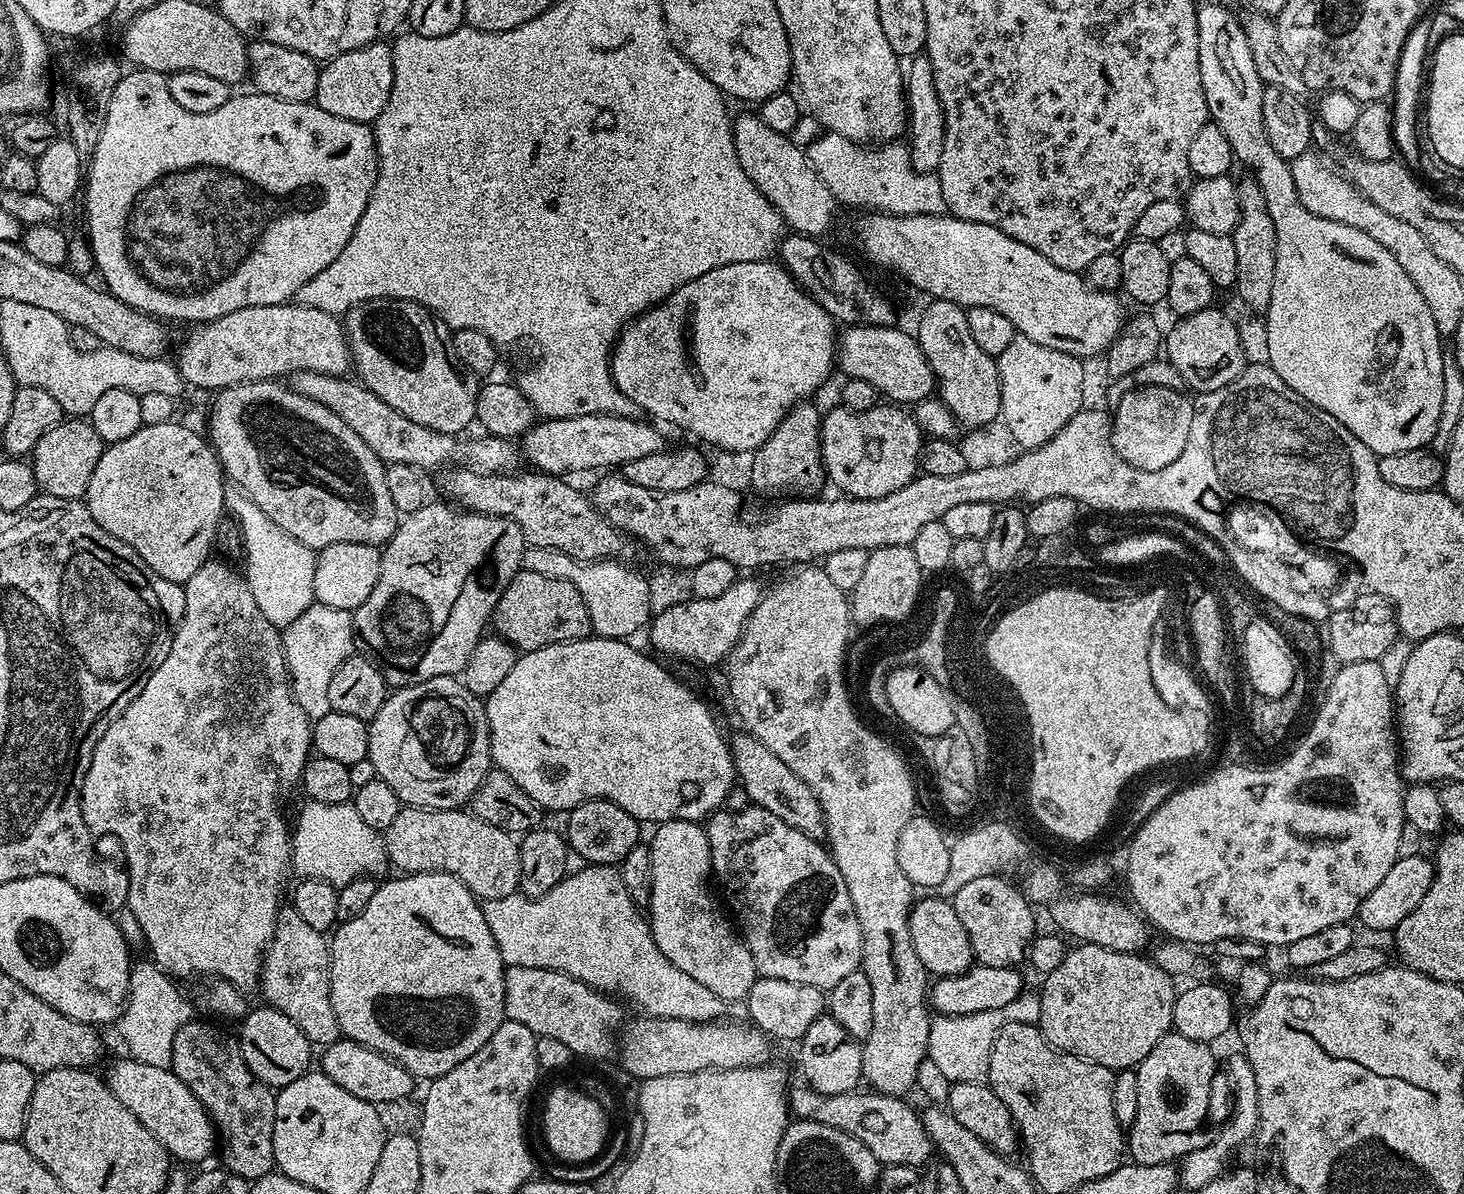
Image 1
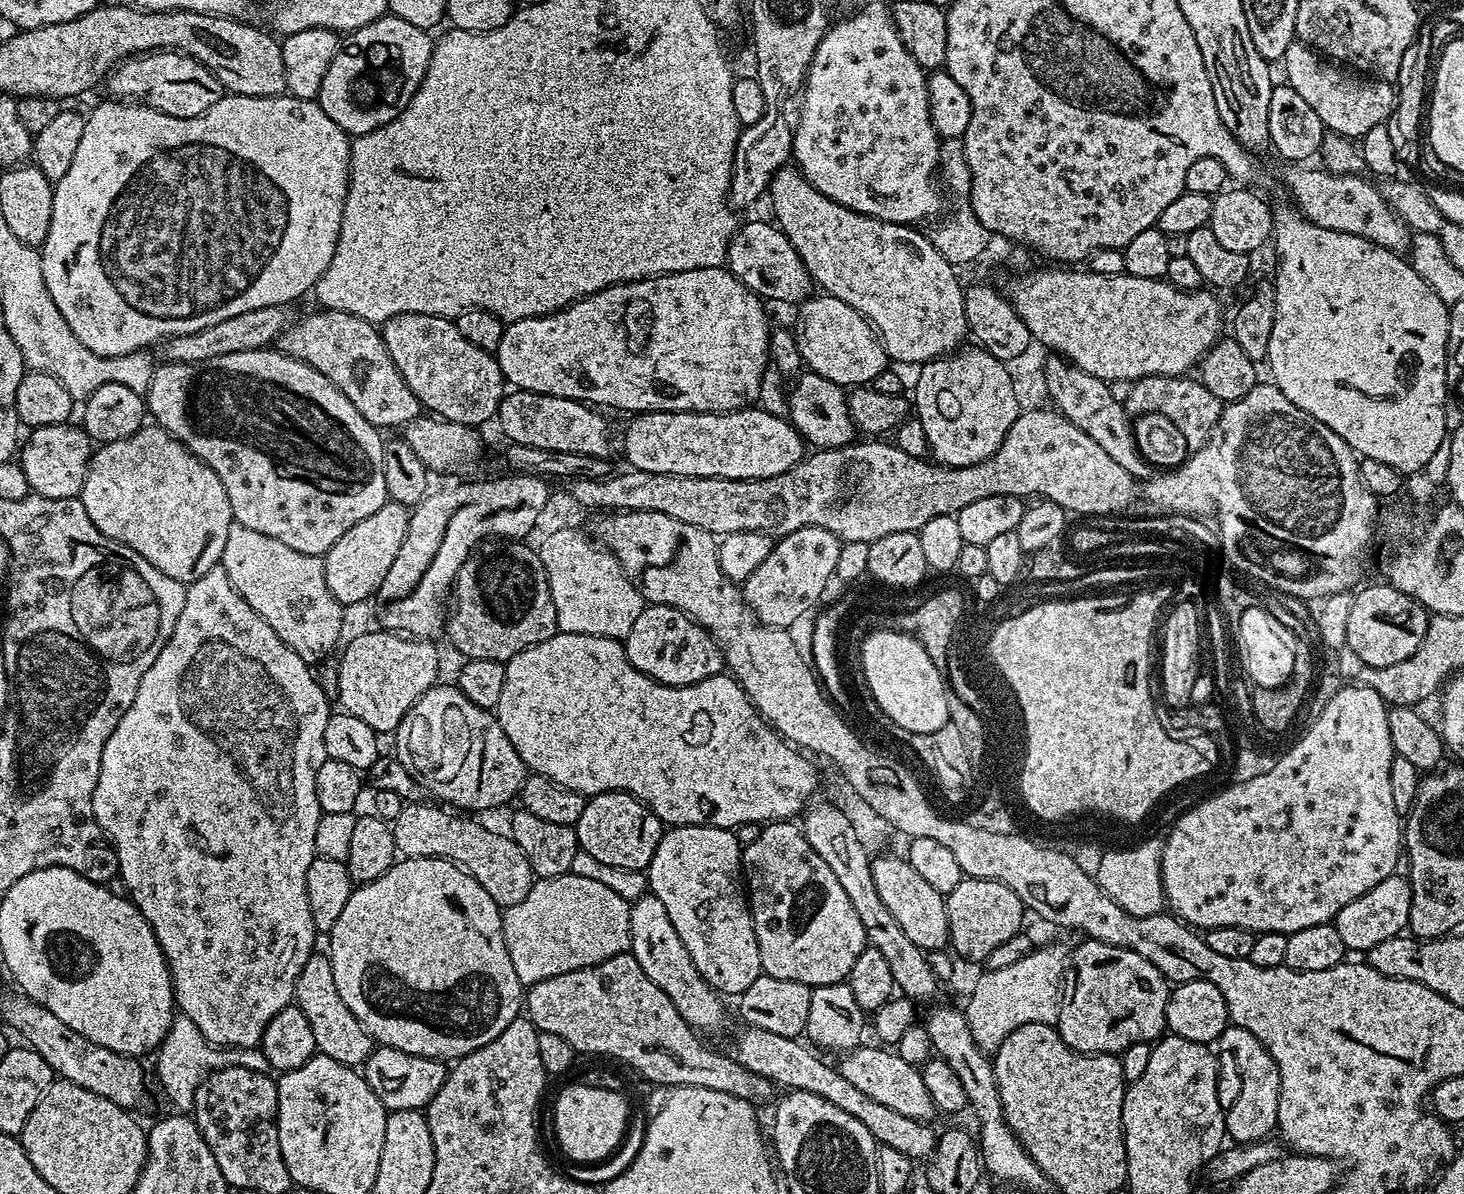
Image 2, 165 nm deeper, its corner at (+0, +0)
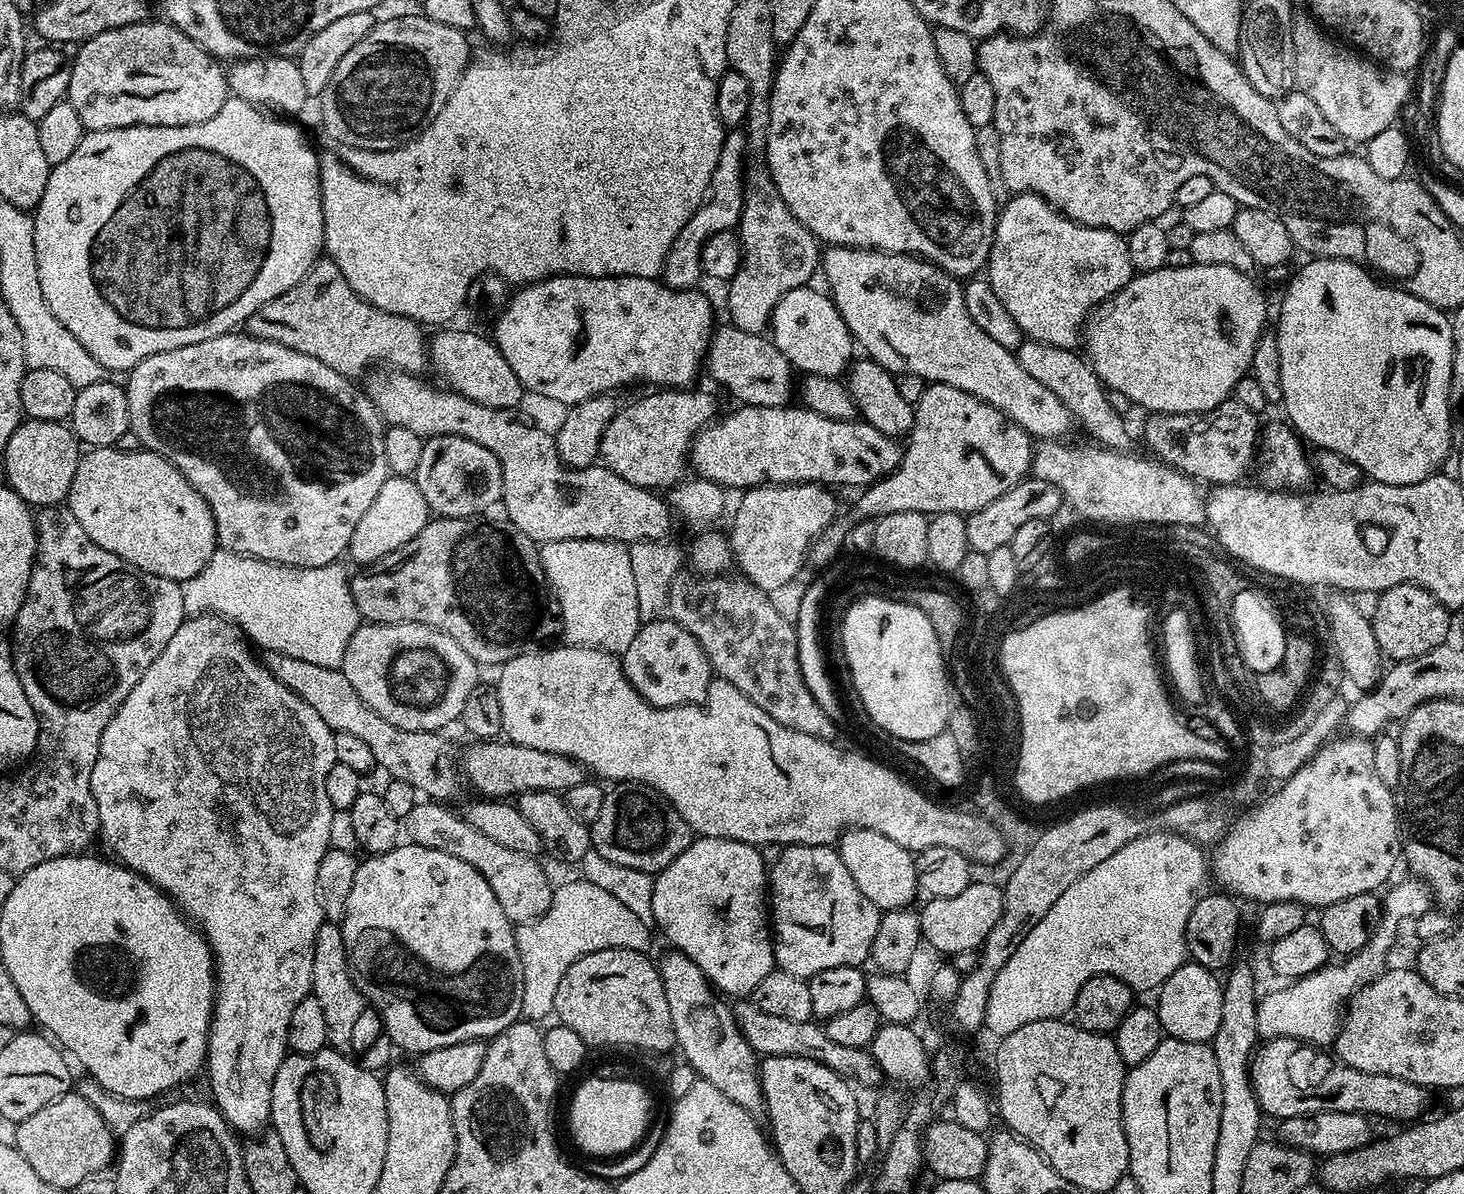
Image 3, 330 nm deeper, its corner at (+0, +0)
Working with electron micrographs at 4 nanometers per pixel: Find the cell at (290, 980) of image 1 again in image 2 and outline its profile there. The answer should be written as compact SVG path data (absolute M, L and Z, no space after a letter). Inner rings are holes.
M314 954L302 966L302 974L296 983L294 997L295 1007L306 1014L306 1022L310 1022L310 1030L314 1030L316 1052L326 1058L334 1058L334 1062L342 1062L349 1066L363 1065L374 1047L372 1035L350 1014L346 1002L338 995L334 987L334 970L330 970L327 955Z

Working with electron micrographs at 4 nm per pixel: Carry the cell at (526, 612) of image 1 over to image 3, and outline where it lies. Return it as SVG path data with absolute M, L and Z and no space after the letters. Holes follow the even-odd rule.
M443 518L429 519L427 526L410 542L406 542L401 546L399 555L401 557L408 556L401 562L397 568L388 568L385 572L376 572L380 570L360 570L360 572L351 577L352 597L354 598L354 606L358 606L361 617L365 621L374 624L425 624L434 630L438 630L442 634L446 634L450 638L454 638L454 642L458 642L458 646L462 646L462 650L466 650L466 654L470 654L470 658L474 658L474 662L478 666L484 664L496 664L495 666L503 666L507 660L512 660L516 656L521 656L524 652L537 651L541 646L547 645L552 635L559 633L562 628L560 619L560 603L554 598L550 591L550 585L544 579L544 567L540 561L540 549L537 541L532 540L526 534L522 534L510 523L501 522L501 524L491 524L490 521L484 520L488 518L469 518L466 520L445 520Z

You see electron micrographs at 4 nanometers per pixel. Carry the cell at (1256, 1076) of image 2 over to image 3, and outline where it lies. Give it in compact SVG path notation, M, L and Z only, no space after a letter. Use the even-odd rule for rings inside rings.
M1407 878L1401 884L1393 883L1383 893L1380 921L1366 946L1362 950L1351 953L1341 964L1329 962L1319 968L1314 974L1303 976L1300 980L1285 983L1284 988L1276 988L1259 997L1258 1034L1264 1040L1274 1040L1277 1036L1294 1038L1309 1046L1316 1044L1335 1045L1336 1037L1340 1035L1344 1023L1344 1014L1348 1001L1360 989L1374 982L1386 971L1384 959L1396 940L1396 931L1404 923L1414 922L1422 913L1433 907L1434 901L1428 885L1420 878ZM1396 884L1396 885L1395 885ZM1393 887L1393 888L1392 888ZM1392 888L1392 889L1391 889ZM1389 891L1389 892L1388 892ZM1388 892L1388 893L1387 893Z

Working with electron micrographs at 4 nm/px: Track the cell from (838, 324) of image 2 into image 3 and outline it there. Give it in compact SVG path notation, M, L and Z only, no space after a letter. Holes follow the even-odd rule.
M805 286L798 289L792 289L778 302L773 310L770 323L770 339L773 344L782 350L782 354L792 363L793 369L809 376L834 376L843 377L849 371L853 363L852 348L854 341L852 332L846 326L842 314L837 310L835 302L831 295L819 292L813 286Z

